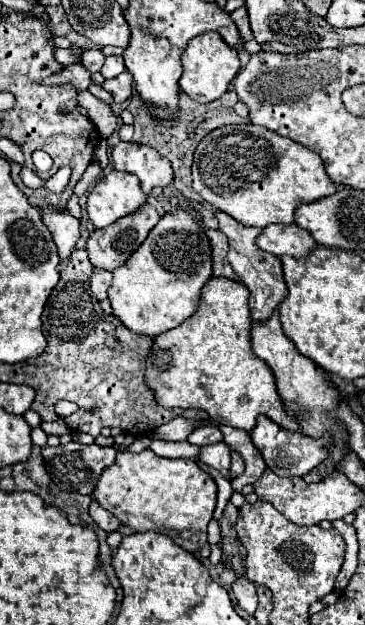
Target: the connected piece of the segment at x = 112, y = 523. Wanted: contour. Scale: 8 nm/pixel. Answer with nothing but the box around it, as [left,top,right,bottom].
[89,500,121,532]

